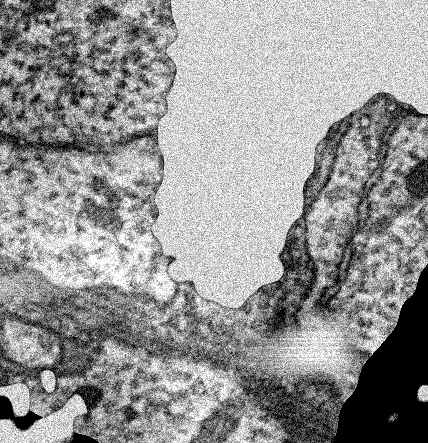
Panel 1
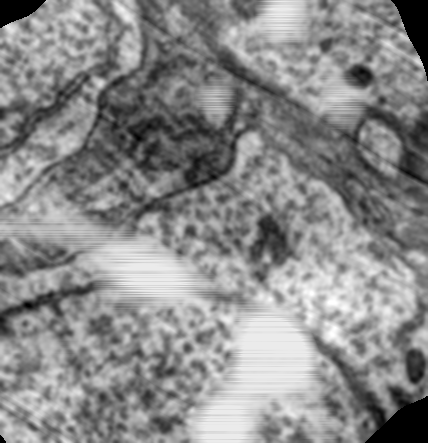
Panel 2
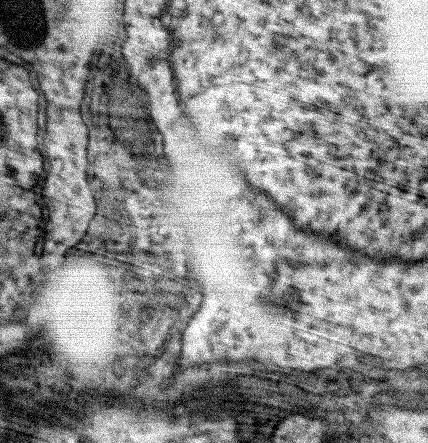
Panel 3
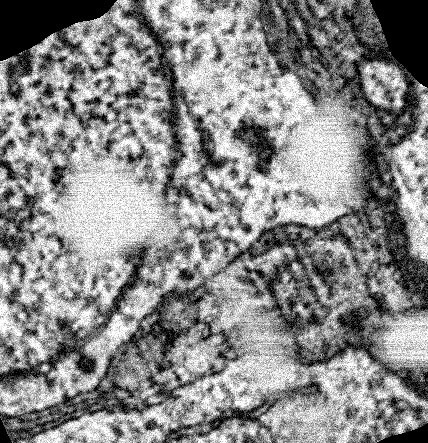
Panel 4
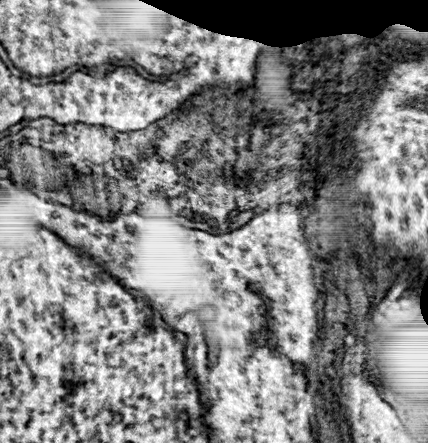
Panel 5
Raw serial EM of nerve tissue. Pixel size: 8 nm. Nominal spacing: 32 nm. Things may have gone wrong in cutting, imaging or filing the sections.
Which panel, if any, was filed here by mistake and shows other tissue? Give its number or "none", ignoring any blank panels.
none

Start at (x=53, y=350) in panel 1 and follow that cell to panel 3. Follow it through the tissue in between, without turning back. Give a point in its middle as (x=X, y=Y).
(x=297, y=436)

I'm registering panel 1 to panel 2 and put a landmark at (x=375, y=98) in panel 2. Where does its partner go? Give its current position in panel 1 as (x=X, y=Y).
(x=61, y=385)

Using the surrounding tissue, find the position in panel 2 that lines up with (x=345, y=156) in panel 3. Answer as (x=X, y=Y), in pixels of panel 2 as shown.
(x=204, y=372)

